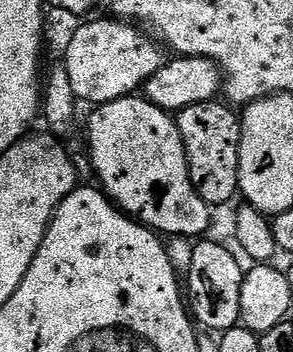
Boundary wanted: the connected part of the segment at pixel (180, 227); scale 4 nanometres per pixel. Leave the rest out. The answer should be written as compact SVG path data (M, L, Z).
M140 94L93 107L91 112L88 152L104 195L121 212L157 234L203 237L212 224L213 209L192 184L184 139L175 119Z

